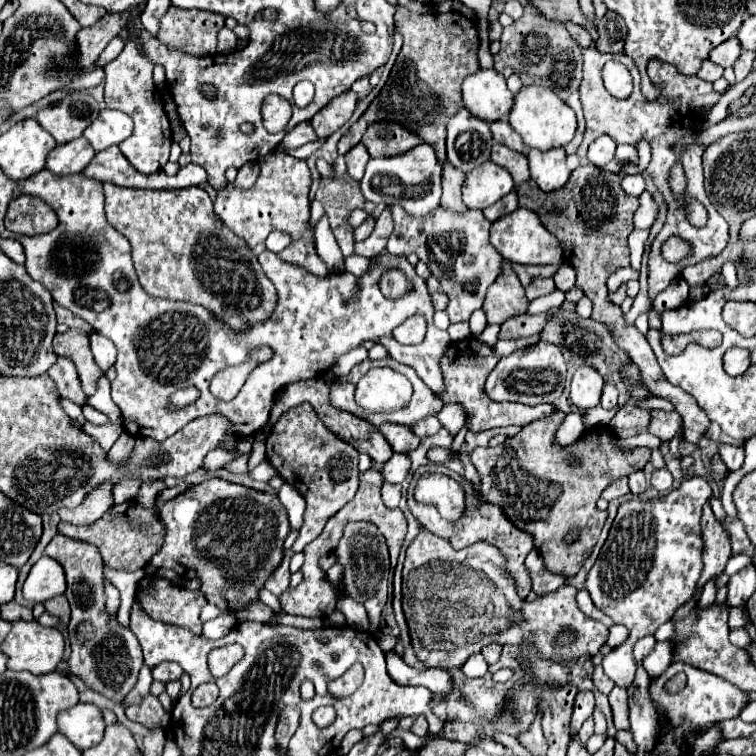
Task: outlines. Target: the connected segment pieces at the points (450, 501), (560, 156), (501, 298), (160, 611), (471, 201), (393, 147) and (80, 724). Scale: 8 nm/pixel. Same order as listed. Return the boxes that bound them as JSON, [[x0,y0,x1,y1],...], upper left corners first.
[[414,473,464,519],[526,147,570,191],[484,261,528,323],[136,577,206,633],[462,161,512,209],[362,121,420,157],[58,703,104,751]]

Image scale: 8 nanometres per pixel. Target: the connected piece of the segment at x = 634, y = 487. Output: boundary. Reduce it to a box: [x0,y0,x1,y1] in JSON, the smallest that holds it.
[628,471,646,495]

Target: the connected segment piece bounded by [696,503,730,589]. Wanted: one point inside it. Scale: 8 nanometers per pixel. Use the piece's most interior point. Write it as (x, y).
(716, 548)

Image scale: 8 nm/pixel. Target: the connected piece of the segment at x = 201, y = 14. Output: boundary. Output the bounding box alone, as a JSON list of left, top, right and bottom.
[158,7,226,55]

